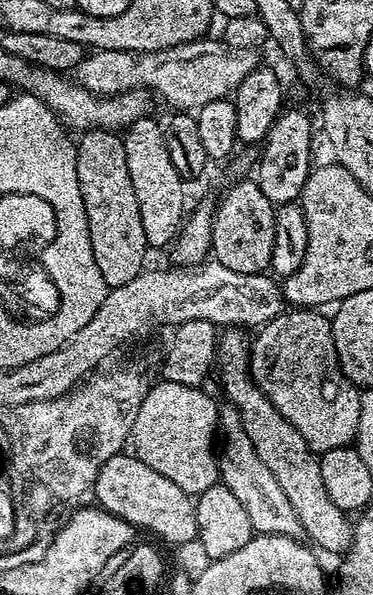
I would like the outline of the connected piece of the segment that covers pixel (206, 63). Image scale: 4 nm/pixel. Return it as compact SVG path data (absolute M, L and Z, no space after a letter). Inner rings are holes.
M208 40L191 41L186 45L163 49L157 53L127 53L126 51L98 49L89 52L83 60L76 64L74 80L86 91L97 93L100 97L116 97L120 93L147 91L152 95L157 93L169 105L169 110L195 111L202 108L206 103L214 103L235 94L237 87L242 83L242 79L249 77L258 67L257 50L232 49L223 40Z

